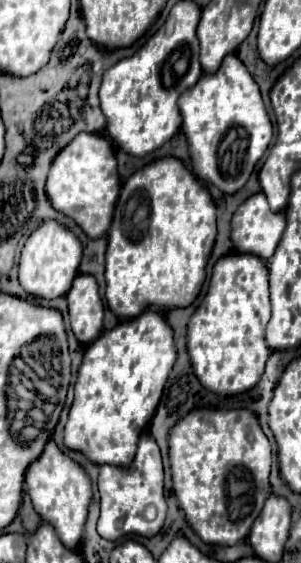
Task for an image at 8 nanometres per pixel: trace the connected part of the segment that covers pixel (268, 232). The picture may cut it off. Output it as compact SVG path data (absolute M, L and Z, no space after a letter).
M265 194L243 202L231 220L231 240L239 254L253 254L269 260L285 230L285 214L271 212Z

